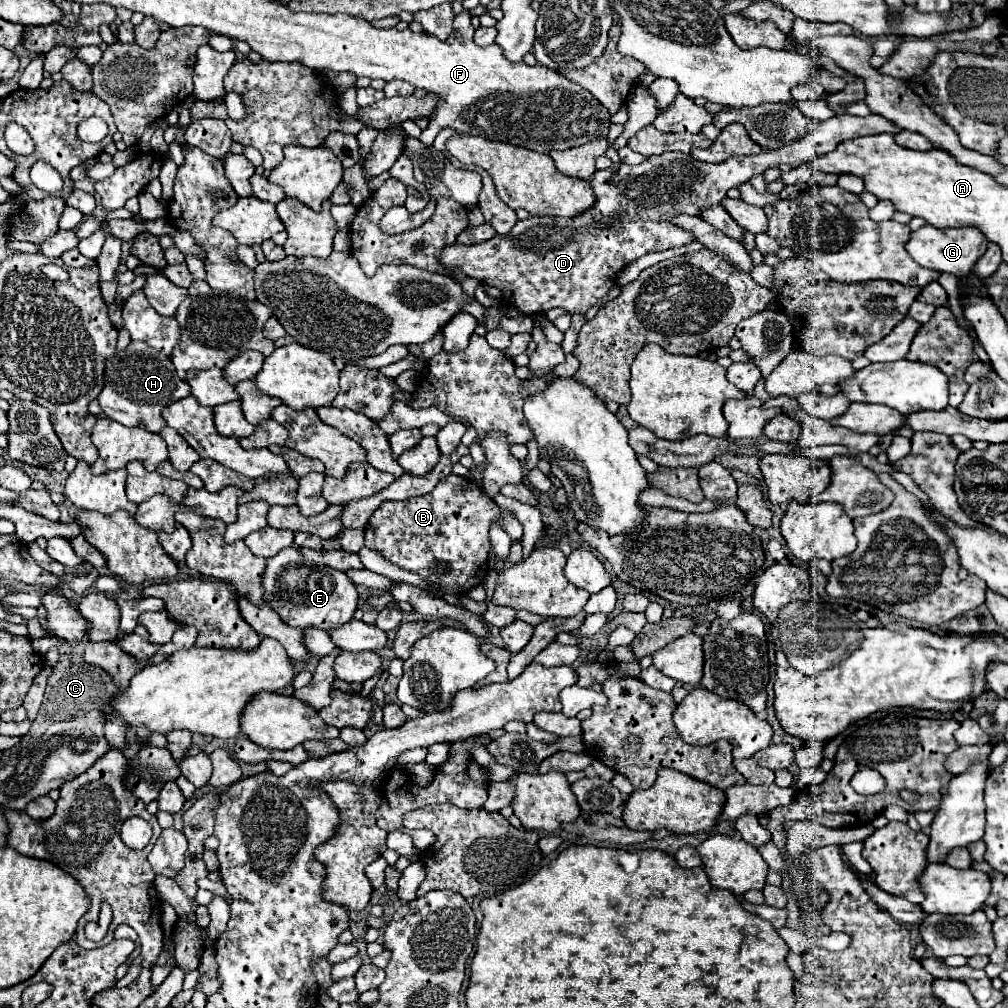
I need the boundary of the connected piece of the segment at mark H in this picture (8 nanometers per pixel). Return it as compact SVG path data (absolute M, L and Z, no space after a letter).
M132 341L126 349L116 351L110 359L106 359L104 381L104 389L98 395L102 413L126 427L144 425L152 433L166 427L166 421L162 421L162 409L190 395L190 387L176 375L170 357L152 349L144 341Z

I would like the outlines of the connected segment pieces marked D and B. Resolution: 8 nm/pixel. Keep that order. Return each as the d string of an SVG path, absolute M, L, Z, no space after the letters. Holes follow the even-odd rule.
M836 115L818 123L802 141L784 145L782 149L762 151L754 157L728 157L714 165L674 151L650 157L640 165L614 163L610 169L596 171L590 179L596 203L582 217L532 215L526 221L518 221L510 233L494 235L486 243L448 245L440 253L440 263L446 269L460 269L466 277L500 289L504 305L512 305L524 315L546 313L554 307L562 307L568 313L586 313L614 287L614 279L622 267L646 253L682 247L694 241L690 233L670 225L674 215L698 215L700 209L718 205L728 189L750 181L768 167L778 167L780 163L798 165L800 161L834 151L842 141L878 133L896 135L898 127L874 115Z
M448 475L430 493L406 501L386 501L372 513L364 545L380 551L402 569L440 585L446 593L468 593L488 575L488 527L500 519L500 507L482 489L464 477ZM438 565L444 565L440 571Z

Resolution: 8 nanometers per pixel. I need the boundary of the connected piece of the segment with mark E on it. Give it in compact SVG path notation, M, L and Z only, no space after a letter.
M294 547L282 549L278 555L266 559L266 571L262 575L262 587L264 587L264 601L270 605L280 619L298 629L316 627L316 629L334 629L338 625L344 625L352 619L356 605L358 605L358 593L354 583L338 569L330 569L328 565L314 565L302 559L302 553Z

